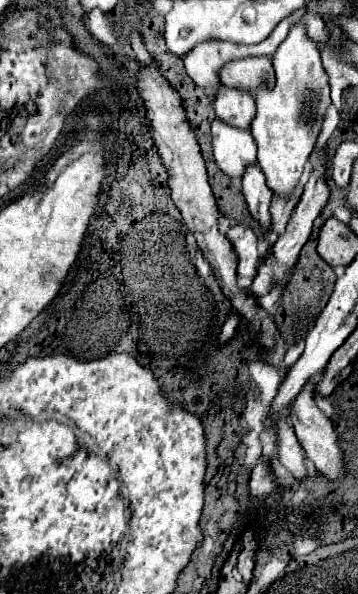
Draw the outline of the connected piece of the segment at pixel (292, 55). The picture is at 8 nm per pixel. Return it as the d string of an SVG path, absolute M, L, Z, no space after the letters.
M304 24L292 26L288 38L272 56L276 84L274 88L256 90L256 118L252 120L252 136L258 146L258 166L266 176L268 188L276 196L294 196L304 164L314 150L322 128L322 118L330 106L328 76L320 62L320 52L312 40L306 38Z

